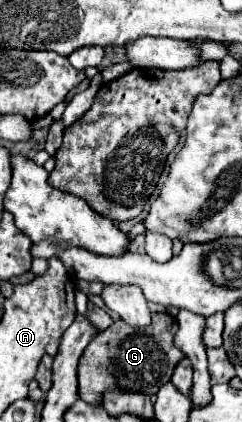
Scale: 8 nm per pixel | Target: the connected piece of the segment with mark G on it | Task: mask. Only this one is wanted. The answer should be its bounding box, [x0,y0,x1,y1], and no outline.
[78,313,184,403]

